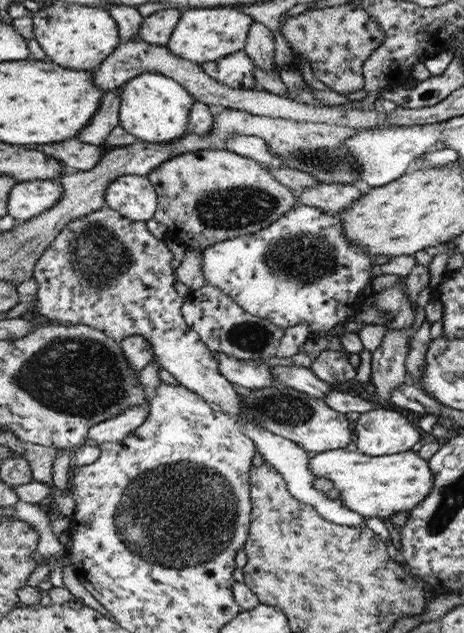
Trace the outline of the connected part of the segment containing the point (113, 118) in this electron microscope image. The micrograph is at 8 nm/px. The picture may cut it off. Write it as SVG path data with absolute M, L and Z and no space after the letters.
M121 88L109 91L101 99L101 107L89 121L85 129L81 129L77 134L77 139L89 145L102 145L106 137L111 133L113 127L119 126L119 113L121 105Z

